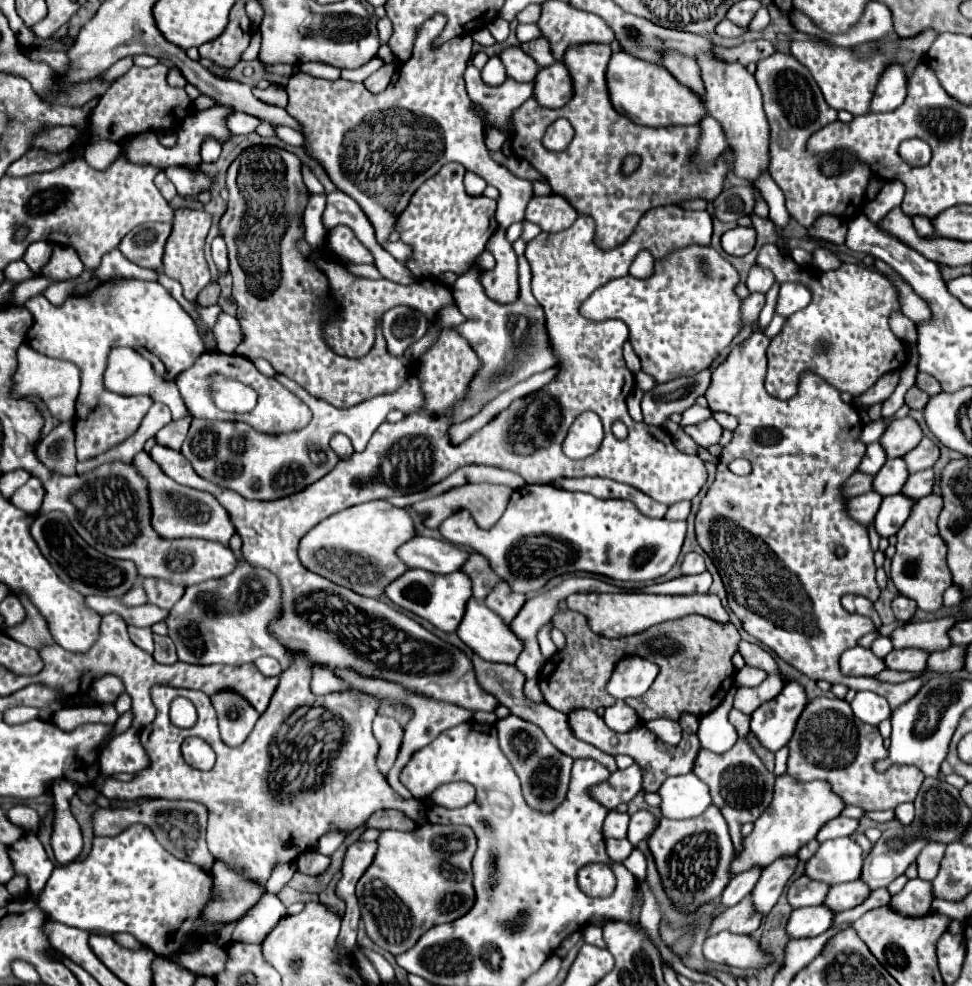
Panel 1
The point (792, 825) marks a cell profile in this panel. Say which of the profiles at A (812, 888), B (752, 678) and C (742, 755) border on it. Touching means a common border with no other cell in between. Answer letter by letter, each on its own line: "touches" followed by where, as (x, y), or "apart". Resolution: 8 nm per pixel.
A: apart
B: apart
C: touches (771, 800)

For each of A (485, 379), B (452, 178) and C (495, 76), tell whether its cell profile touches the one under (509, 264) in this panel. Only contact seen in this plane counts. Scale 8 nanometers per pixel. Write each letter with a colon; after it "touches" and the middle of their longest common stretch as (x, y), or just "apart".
A: touches (516, 284)
B: touches (490, 237)
C: apart

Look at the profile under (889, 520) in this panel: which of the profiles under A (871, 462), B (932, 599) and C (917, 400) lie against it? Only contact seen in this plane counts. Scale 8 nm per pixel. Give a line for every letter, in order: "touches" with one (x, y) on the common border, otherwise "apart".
A: apart
B: touches (906, 519)
C: apart

